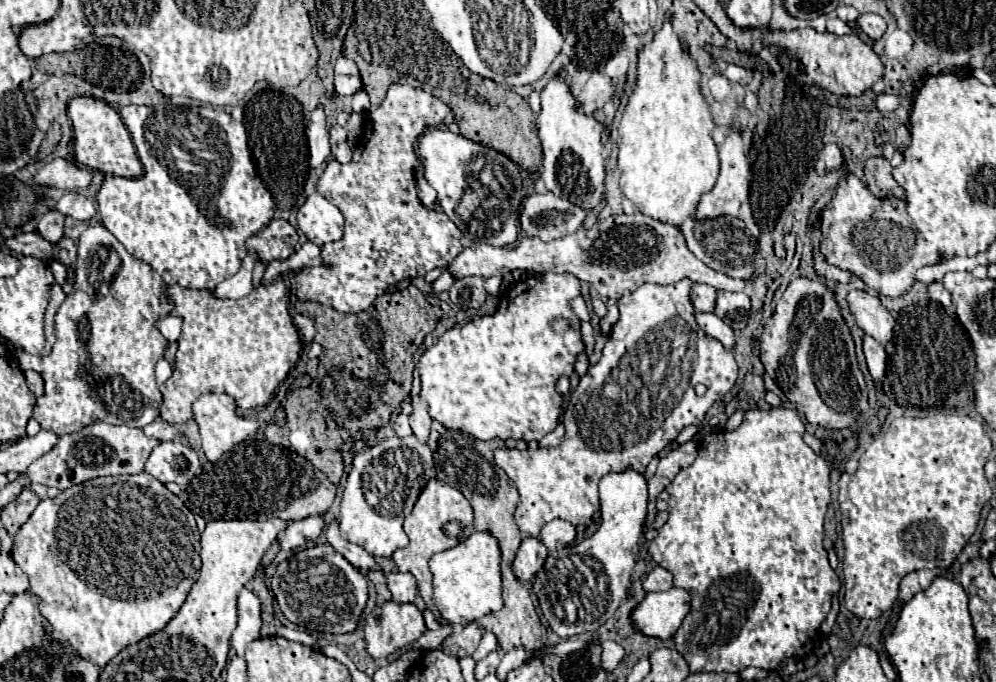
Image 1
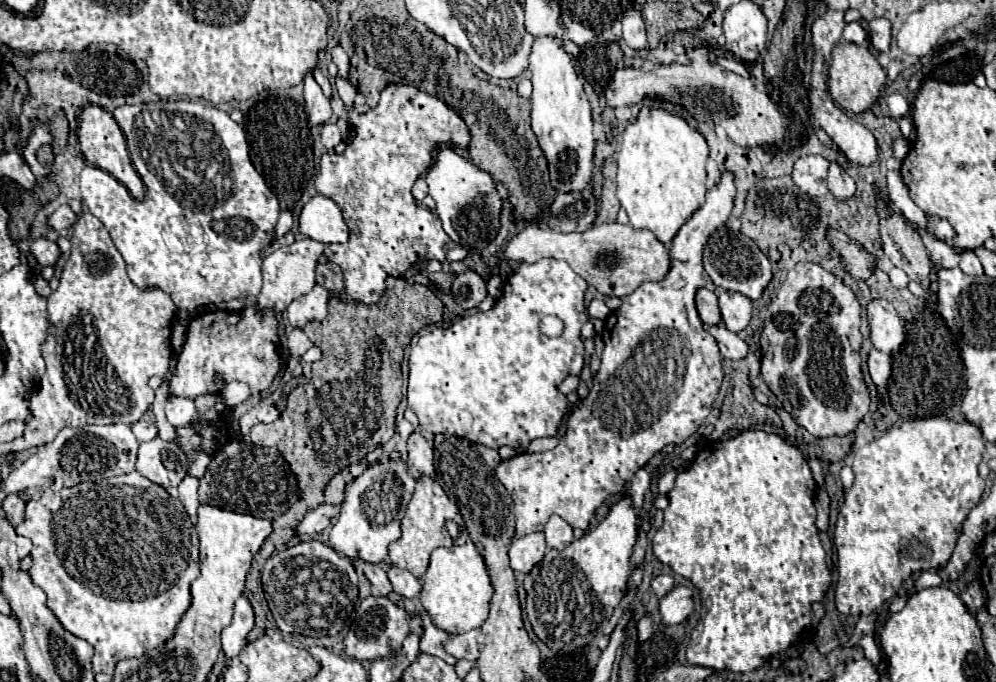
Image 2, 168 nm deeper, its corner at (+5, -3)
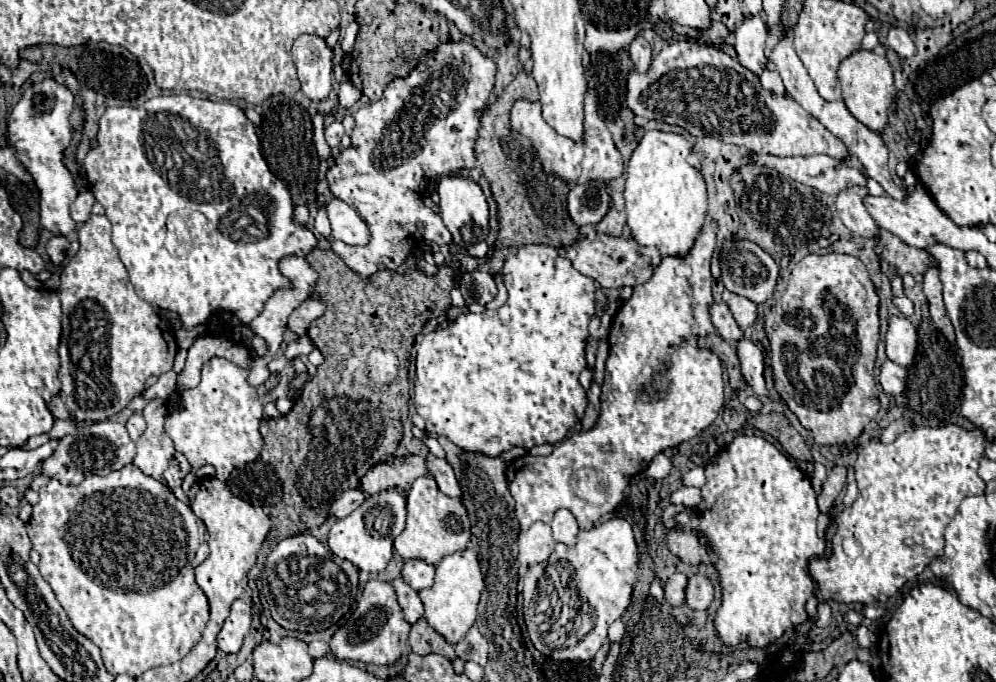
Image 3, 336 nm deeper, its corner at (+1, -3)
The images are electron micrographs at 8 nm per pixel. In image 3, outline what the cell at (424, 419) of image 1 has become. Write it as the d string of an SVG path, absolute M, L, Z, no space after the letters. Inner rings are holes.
M429 450L425 452L425 462L427 462L429 474L435 478L439 490L451 498L461 498L461 490L459 490L459 484L457 484L457 478L455 478L455 472L451 470L451 466L443 458L433 456Z

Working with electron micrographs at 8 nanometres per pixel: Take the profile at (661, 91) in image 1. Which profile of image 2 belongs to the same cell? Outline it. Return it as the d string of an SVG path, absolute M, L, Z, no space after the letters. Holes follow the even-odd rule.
M641 108L639 118L625 128L621 150L617 156L617 198L625 208L629 222L635 230L651 230L659 242L669 244L679 228L691 218L691 214L703 206L705 202L705 160L709 156L709 148L705 138L693 130L683 118L669 114L661 108Z

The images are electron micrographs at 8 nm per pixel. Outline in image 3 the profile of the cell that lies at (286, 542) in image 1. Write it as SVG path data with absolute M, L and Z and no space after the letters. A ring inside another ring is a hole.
M347 490L343 492L329 508L329 516L333 518L345 518L349 516L355 508L359 508L359 504L365 500L365 494L361 490Z

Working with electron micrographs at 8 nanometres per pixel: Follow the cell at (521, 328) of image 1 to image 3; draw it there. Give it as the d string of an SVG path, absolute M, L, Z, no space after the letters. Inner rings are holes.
M543 244L521 246L515 254L511 254L505 260L501 272L503 272L503 282L509 292L509 298L501 308L487 310L483 314L471 314L471 312L461 314L445 330L435 330L435 332L429 332L427 336L423 336L421 344L417 346L417 374L415 374L415 388L413 388L413 392L415 392L413 404L415 404L417 414L425 418L427 432L447 436L453 444L457 444L463 450L483 452L487 456L499 456L499 454L511 450L513 446L521 446L521 448L529 450L537 444L557 444L567 436L567 432L575 426L575 422L581 420L583 410L587 406L587 396L577 378L579 378L579 372L585 370L585 366L587 366L587 362L585 362L585 344L589 338L587 326L595 314L595 280L577 272L567 258L559 256L557 248L543 246Z

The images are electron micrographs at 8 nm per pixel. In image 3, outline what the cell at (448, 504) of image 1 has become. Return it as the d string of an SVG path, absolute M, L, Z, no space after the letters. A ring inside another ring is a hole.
M421 476L407 492L407 526L395 538L395 550L403 560L419 558L427 564L437 564L445 554L465 550L469 544L469 518L461 500L443 494L431 476ZM453 516L453 524L451 524Z

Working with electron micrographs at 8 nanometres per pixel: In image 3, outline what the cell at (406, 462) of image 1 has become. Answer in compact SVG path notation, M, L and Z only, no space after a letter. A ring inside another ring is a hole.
M395 486L385 492L367 496L367 500L355 512L351 512L343 520L337 520L329 530L327 544L331 552L339 558L353 562L359 570L365 570L365 572L375 574L385 570L385 566L393 556L393 540L405 530L405 514L407 514L405 506L407 506L405 492ZM375 522L377 522L377 530L375 530Z

